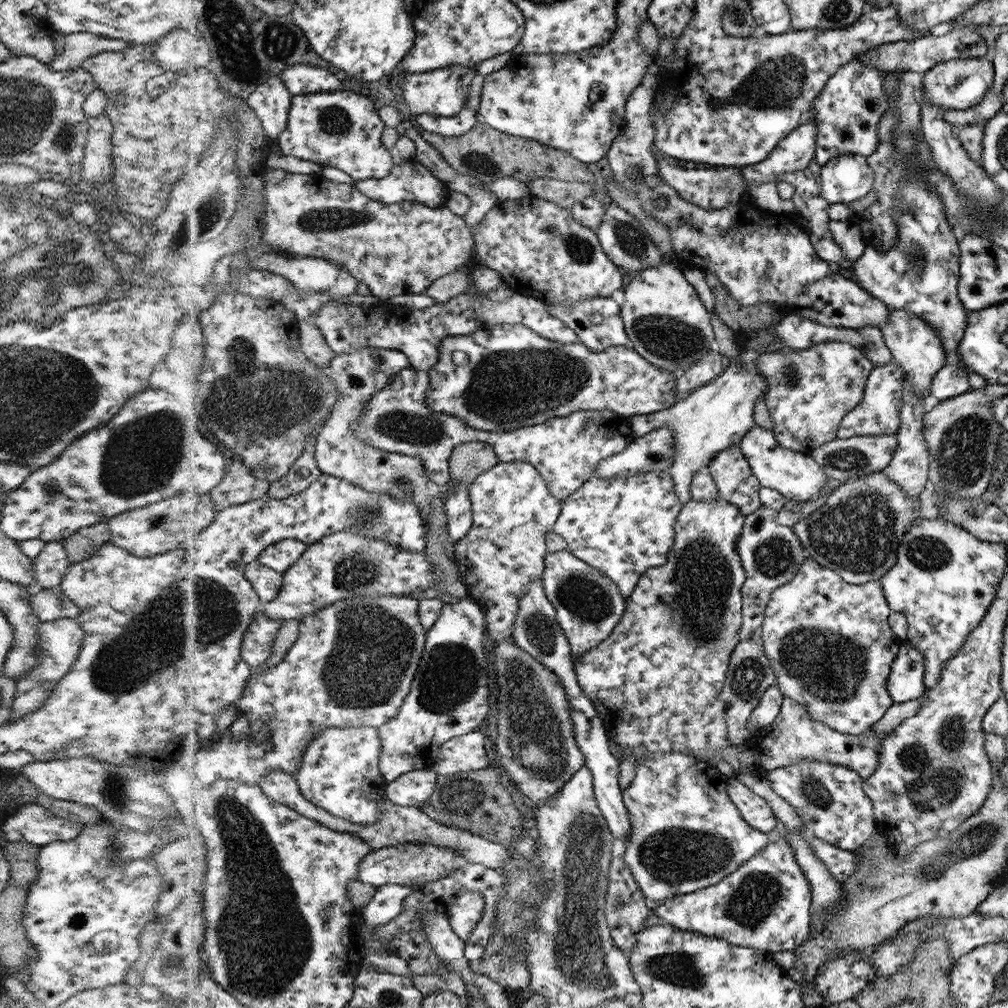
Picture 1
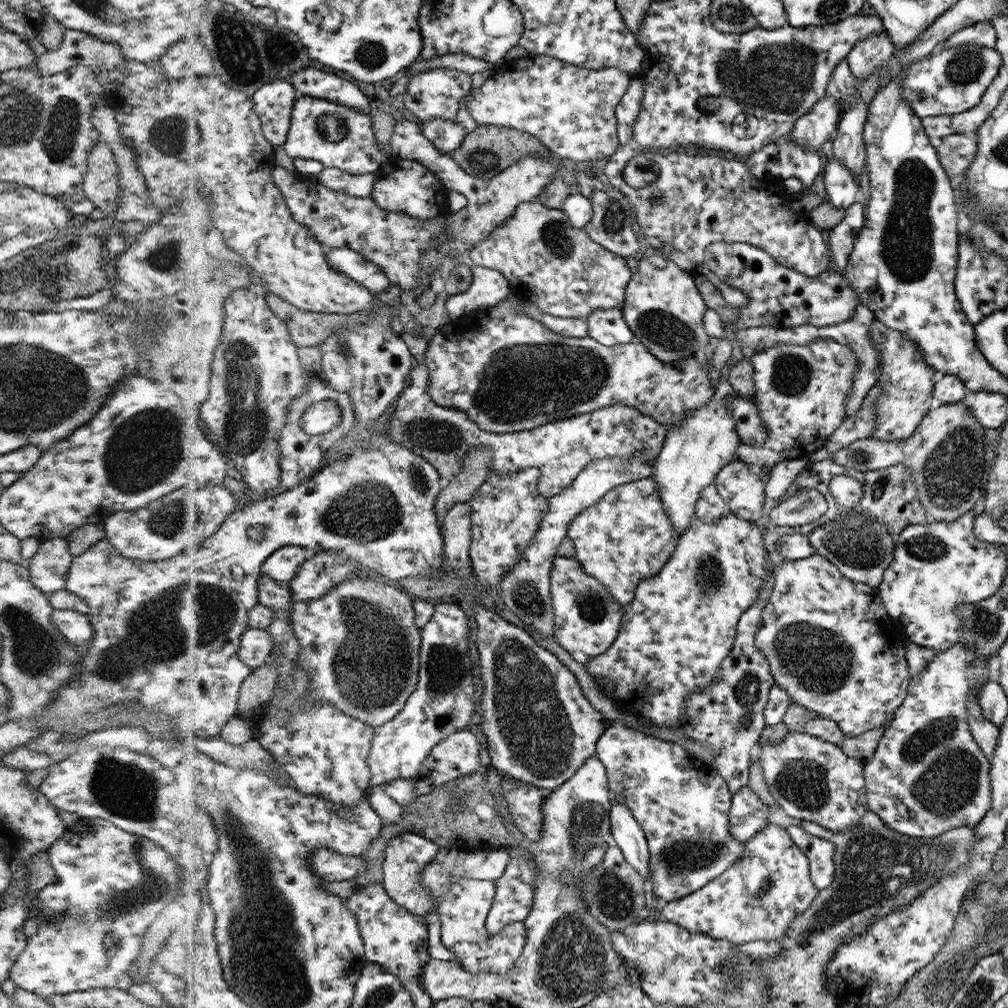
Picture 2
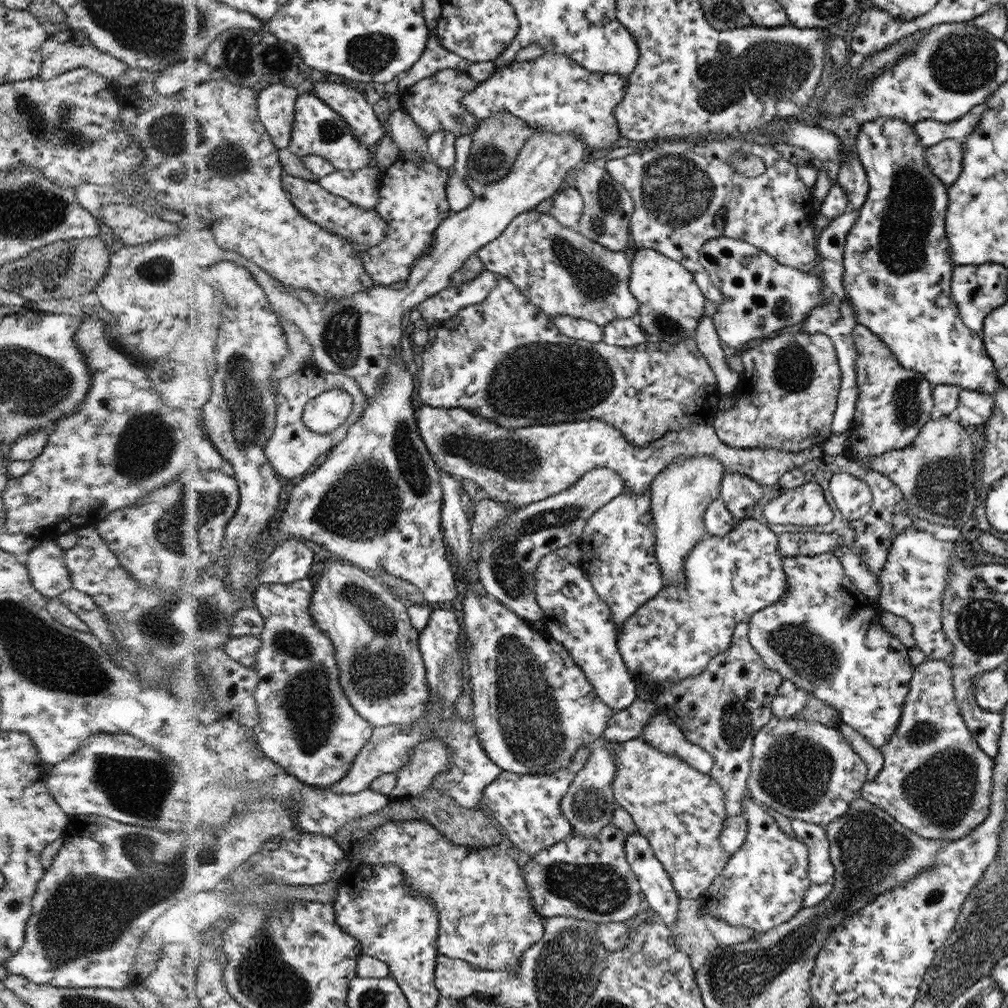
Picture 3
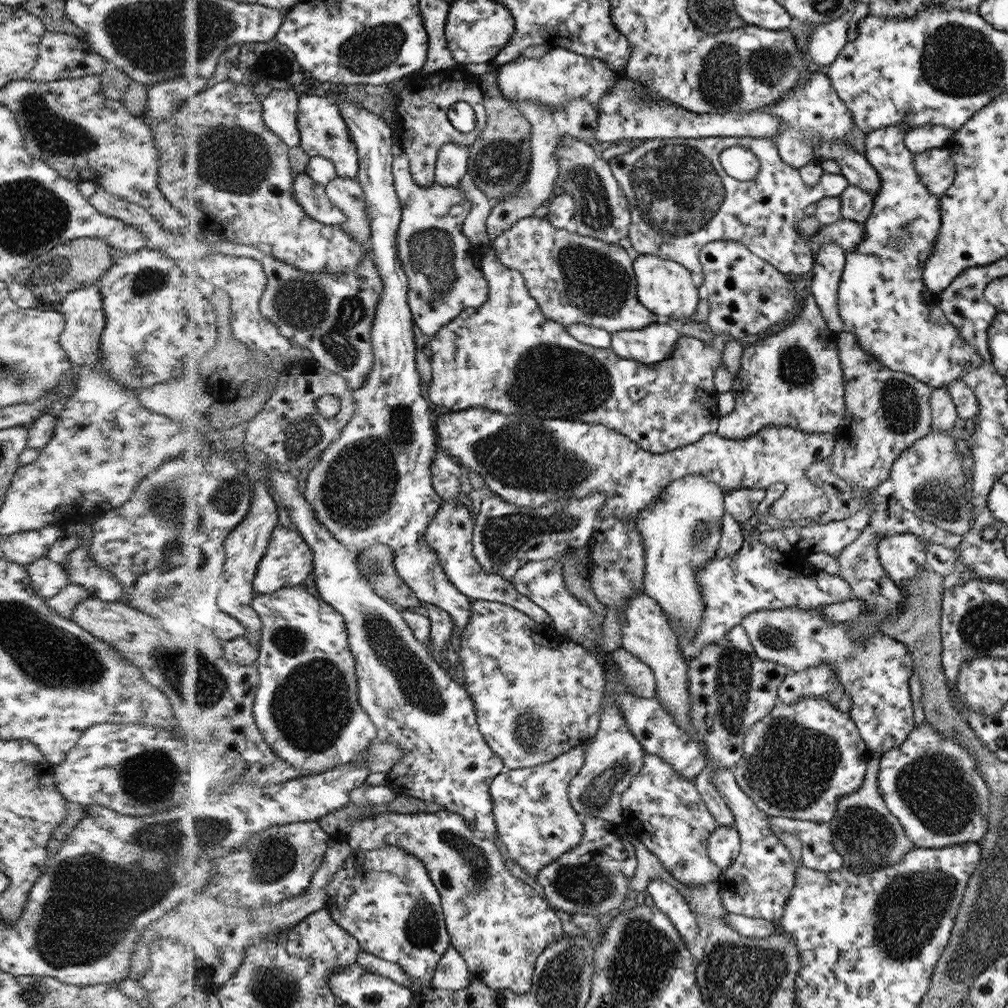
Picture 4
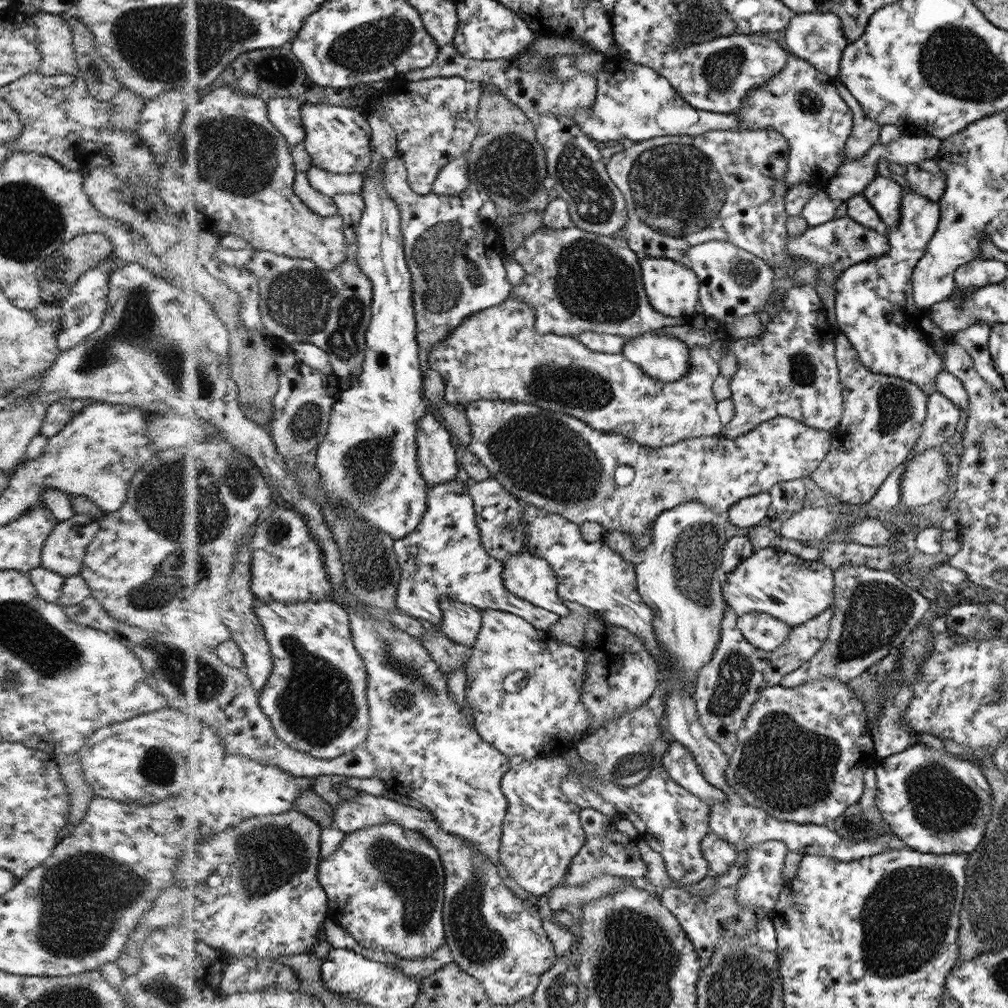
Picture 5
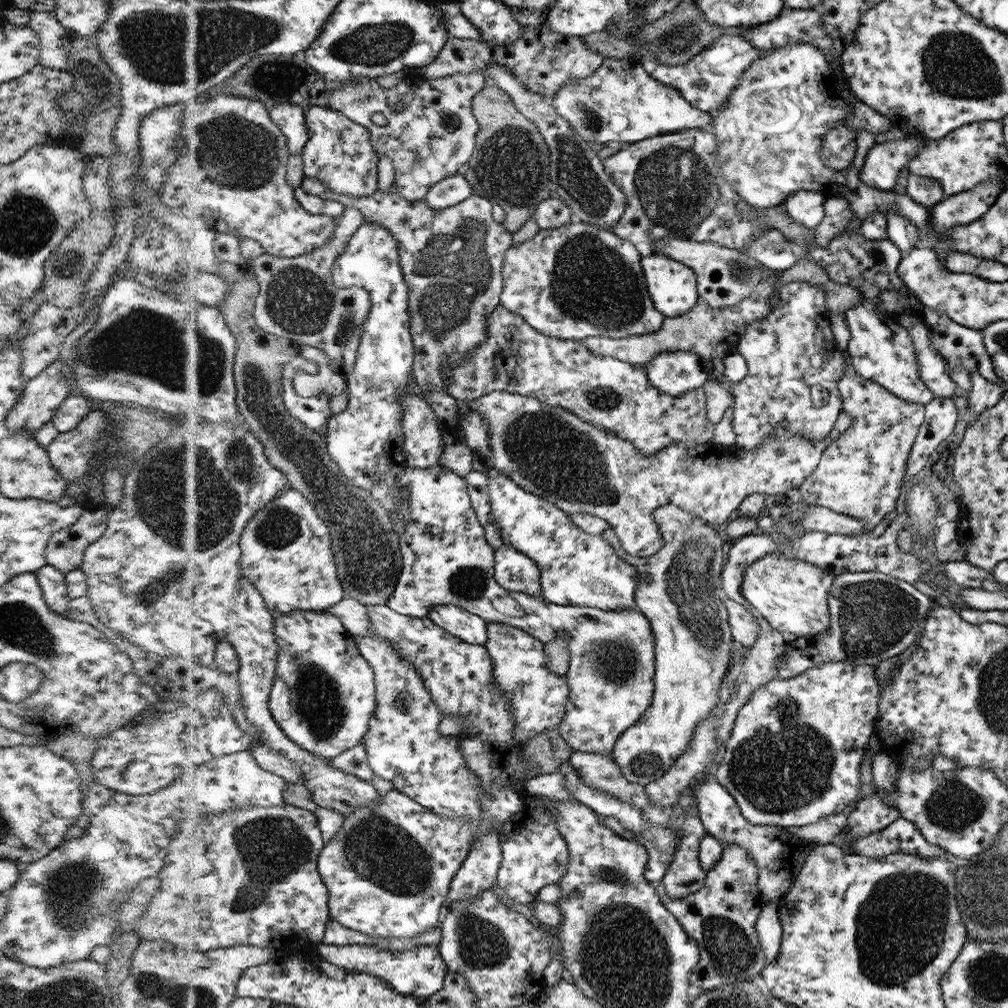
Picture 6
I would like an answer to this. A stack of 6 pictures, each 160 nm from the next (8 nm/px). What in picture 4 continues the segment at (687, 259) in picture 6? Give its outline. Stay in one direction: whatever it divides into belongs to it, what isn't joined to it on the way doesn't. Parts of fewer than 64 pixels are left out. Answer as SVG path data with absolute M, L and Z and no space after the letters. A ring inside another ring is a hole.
M713 240L704 244L698 252L698 263L700 264L701 274L698 277L697 284L709 304L709 315L706 323L716 336L721 336L726 343L730 340L739 340L746 334L757 336L765 332L769 326L776 324L780 326L789 321L797 309L799 295L796 291L800 284L790 284L785 274L775 270L773 266L755 256L743 244L734 240Z

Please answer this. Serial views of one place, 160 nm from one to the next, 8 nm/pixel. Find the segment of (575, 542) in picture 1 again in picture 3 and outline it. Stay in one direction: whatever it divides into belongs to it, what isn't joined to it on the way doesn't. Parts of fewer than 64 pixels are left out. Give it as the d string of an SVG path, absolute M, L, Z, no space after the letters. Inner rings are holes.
M645 491L641 494L618 492L607 504L597 509L587 520L583 536L577 541L580 551L578 566L592 583L593 590L608 604L612 612L613 622L617 626L619 636L622 622L627 621L644 602L656 596L663 588L664 582L660 574L660 566L653 556L656 536L654 522L650 510L651 495Z

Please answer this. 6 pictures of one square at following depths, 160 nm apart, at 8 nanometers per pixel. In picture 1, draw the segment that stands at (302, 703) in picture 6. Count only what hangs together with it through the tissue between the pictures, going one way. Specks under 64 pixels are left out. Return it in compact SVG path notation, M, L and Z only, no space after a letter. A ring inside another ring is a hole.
M259 559L240 566L249 581L253 583L263 604L278 597L284 585L284 573L265 566ZM371 726L324 728L308 746L300 770L295 774L303 796L331 814L355 824L377 824L388 782L380 769L380 730Z

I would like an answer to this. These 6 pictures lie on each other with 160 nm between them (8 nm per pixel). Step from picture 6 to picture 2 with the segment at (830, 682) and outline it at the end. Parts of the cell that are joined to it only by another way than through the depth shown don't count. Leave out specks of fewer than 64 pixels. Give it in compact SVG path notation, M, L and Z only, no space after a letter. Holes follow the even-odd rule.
M787 732L779 743L756 747L765 786L787 816L814 822L831 832L847 832L868 812L863 762L848 756L831 742L804 732Z

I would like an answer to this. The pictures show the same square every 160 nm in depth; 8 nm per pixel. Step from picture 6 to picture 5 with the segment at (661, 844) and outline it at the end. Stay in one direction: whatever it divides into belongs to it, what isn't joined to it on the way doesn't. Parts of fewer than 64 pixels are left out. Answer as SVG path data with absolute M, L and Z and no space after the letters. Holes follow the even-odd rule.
M583 808L578 812L578 821L585 833L586 839L582 847L571 857L571 862L566 868L564 882L561 885L575 886L586 880L599 878L601 875L627 878L639 878L645 874L646 866L641 860L640 850L637 848L639 836L630 837L617 830L614 818L609 818L592 808Z

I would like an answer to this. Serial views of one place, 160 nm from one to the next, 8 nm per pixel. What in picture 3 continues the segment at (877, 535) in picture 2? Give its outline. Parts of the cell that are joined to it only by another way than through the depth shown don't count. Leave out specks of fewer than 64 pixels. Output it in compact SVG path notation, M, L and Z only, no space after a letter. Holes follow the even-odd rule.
M841 545L841 548L833 550L833 556L840 560L841 566L849 570L849 578L861 586L861 594L870 599L876 599L879 596L880 585L876 574L857 556L853 554L847 546Z

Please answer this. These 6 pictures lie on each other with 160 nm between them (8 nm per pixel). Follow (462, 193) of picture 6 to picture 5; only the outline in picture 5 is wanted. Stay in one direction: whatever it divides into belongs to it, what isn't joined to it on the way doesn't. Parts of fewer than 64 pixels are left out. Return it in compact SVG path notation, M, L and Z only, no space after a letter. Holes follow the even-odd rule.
M466 155L453 158L441 168L433 181L433 194L452 197L470 185L466 165Z

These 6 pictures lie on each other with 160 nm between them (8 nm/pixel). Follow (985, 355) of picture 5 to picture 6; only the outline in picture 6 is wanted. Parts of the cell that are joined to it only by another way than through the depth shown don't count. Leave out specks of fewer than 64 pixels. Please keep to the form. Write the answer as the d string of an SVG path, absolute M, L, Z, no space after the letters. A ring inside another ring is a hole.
M977 371L971 374L972 388L968 391L969 412L973 420L979 418L983 410L991 407L1000 399L1002 388L995 383L985 380Z

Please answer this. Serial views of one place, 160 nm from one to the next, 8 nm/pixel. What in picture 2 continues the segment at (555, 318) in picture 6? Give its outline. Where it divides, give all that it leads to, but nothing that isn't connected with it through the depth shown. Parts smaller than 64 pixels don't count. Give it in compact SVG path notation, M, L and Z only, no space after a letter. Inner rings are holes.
M536 200L520 202L511 218L495 225L483 240L470 248L466 259L476 269L485 267L499 271L508 279L513 295L529 301L541 312L559 318L585 319L595 309L621 308L624 304L624 290L632 277L630 268L625 266L621 256L593 242L585 230L573 227L563 211L547 208Z

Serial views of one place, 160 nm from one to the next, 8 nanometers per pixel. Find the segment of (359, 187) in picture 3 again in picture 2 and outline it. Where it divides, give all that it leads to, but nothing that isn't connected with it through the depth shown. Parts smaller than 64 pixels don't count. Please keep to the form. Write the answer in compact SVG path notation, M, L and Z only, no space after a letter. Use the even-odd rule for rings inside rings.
M325 167L317 175L317 178L330 189L365 198L372 196L375 188L376 176L377 173L375 172L355 175L345 170Z

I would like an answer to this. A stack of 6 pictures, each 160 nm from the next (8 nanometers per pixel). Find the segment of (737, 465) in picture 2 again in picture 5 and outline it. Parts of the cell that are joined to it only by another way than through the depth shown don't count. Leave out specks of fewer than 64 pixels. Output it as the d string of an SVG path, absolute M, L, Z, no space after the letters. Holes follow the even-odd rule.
M768 492L742 498L728 508L729 522L739 528L755 526L768 516L770 502L771 495Z

